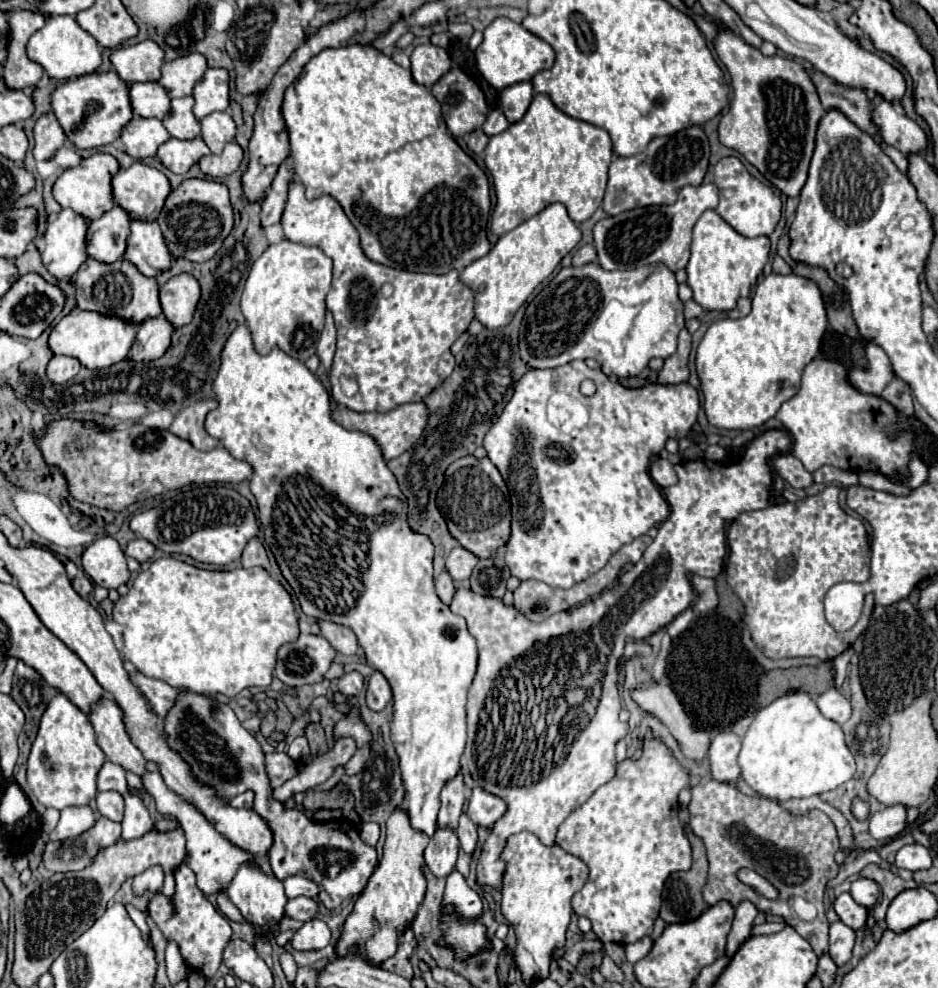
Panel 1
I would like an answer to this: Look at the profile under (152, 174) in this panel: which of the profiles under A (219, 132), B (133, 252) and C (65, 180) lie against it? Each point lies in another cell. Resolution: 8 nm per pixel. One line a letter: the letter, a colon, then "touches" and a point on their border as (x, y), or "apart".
A: apart
B: touches (144, 220)
C: touches (112, 187)

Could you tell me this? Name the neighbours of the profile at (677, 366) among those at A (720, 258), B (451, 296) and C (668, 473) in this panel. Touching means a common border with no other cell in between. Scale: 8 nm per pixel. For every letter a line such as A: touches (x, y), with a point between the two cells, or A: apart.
A: apart
B: apart
C: apart

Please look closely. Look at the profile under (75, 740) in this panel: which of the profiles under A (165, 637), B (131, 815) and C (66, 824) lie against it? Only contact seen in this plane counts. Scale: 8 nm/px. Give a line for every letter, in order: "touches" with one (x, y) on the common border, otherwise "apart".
A: apart
B: apart
C: touches (74, 805)

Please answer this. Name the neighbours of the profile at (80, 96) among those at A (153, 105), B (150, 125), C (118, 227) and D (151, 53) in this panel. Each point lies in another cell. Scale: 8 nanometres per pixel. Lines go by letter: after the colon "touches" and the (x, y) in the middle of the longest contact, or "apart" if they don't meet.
A: touches (130, 100)
B: touches (124, 126)
C: apart
D: touches (120, 76)

